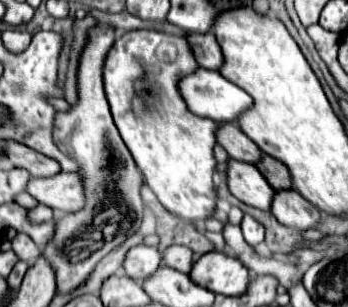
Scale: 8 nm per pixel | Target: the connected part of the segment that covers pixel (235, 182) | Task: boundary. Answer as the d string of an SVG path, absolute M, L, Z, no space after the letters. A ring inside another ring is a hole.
M230 159L228 185L232 195L244 201L246 205L258 207L262 211L272 209L272 199L276 191L268 185L264 175L254 165L244 165L240 161Z

